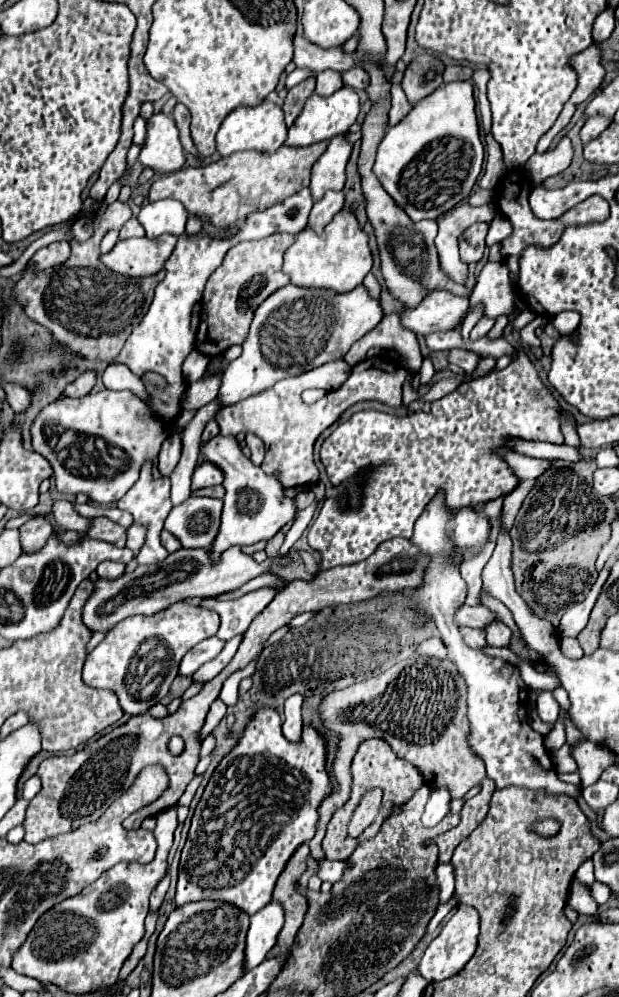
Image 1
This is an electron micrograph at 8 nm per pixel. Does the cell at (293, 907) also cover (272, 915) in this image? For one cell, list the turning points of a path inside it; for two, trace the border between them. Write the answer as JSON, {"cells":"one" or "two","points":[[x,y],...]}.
{"cells":"two","points":[[267,959],[268,952],[276,945],[278,934],[280,933],[280,930],[282,930],[285,922],[284,909],[282,908],[282,905],[272,901]]}

